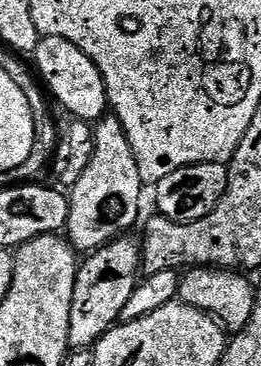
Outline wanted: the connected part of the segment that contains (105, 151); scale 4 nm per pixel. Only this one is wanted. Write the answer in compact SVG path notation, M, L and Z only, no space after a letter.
M114 115L98 120L95 128L93 157L80 181L70 188L65 235L79 253L90 253L115 238L126 234L137 221L145 184L133 156L132 146L125 137L124 127Z

